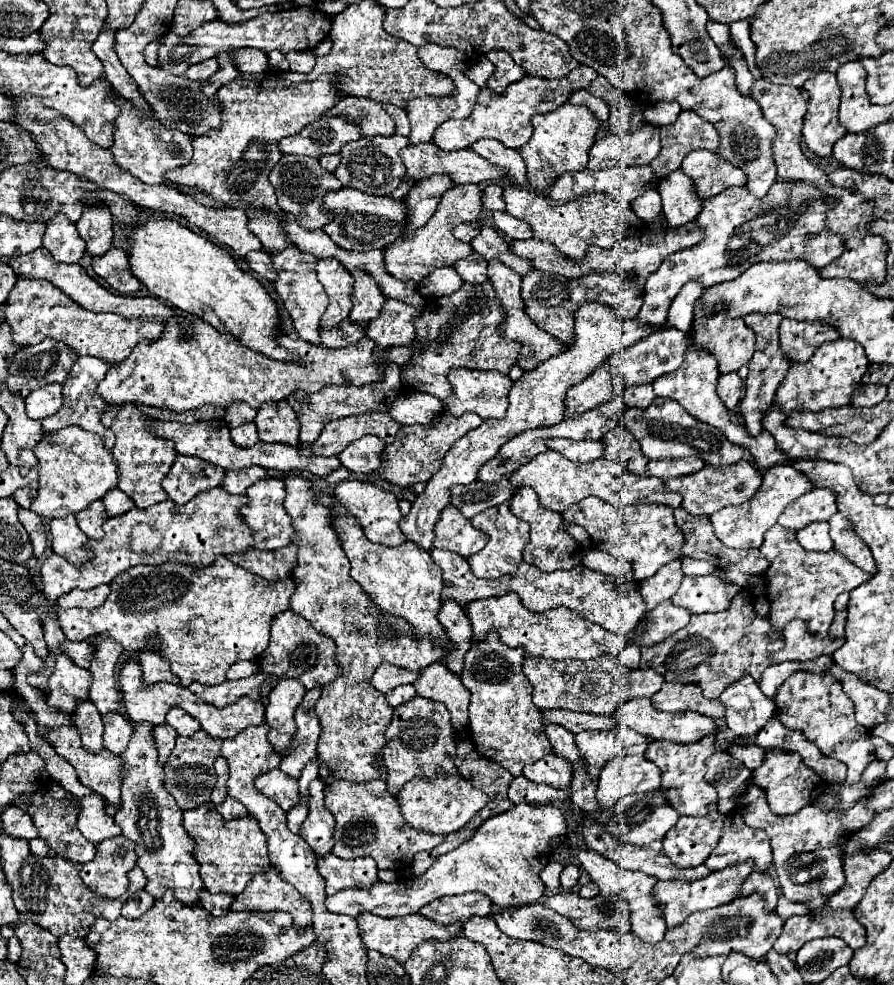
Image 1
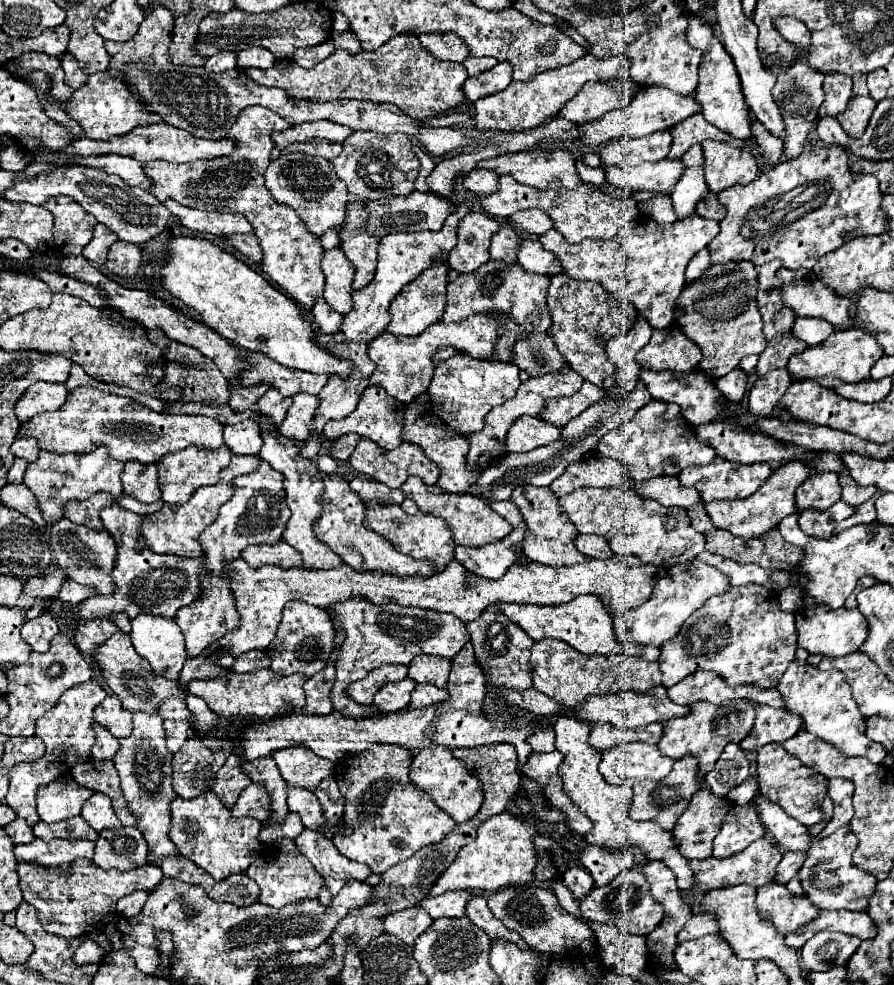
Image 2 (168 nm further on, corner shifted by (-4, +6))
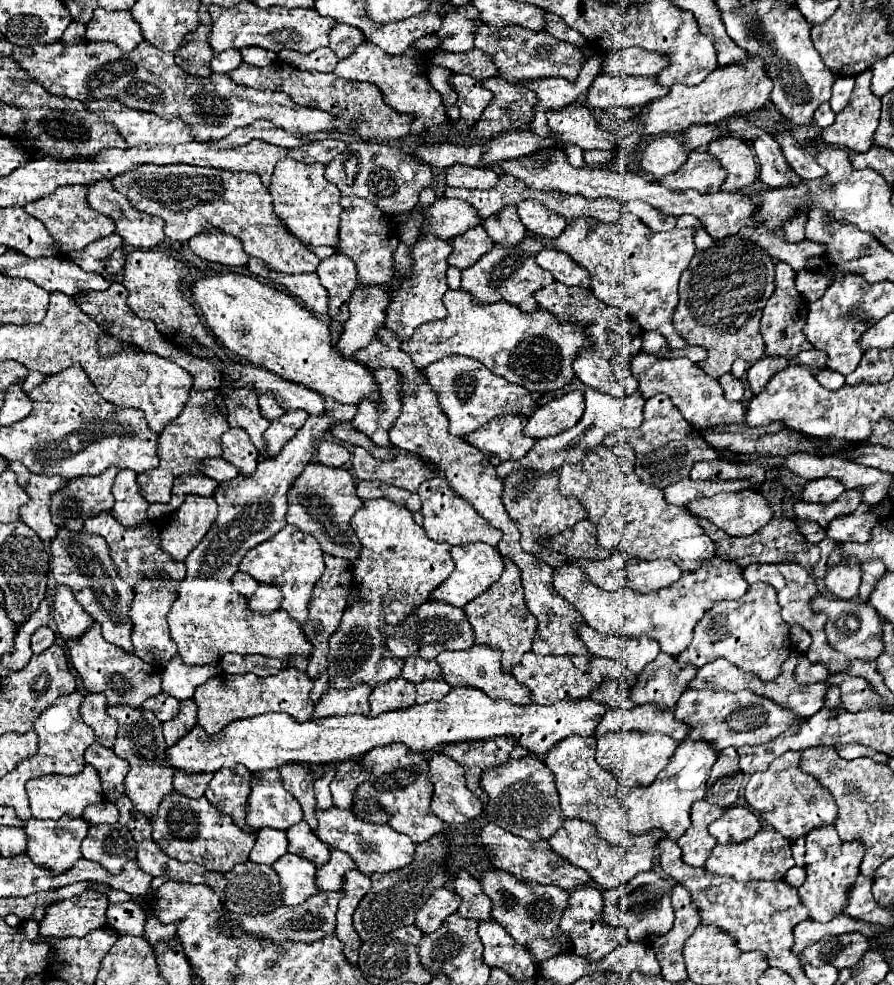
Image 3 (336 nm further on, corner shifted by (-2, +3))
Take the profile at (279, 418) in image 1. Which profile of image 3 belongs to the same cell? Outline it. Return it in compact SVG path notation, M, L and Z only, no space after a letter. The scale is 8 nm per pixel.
M262 394L258 396L258 404L260 404L260 414L266 418L266 420L272 420L272 418L280 418L284 414L284 410L278 406L276 398L272 398L272 394Z

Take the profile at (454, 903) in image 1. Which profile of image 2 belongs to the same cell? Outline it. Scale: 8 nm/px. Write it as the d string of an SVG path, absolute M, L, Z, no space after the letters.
M446 891L438 897L426 897L420 901L420 907L432 917L462 917L466 903L470 901L470 891Z

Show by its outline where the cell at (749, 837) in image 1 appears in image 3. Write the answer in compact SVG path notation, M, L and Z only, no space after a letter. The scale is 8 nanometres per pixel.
M732 806L724 812L724 816L714 820L708 830L718 840L718 844L744 842L760 830L760 820L752 810L744 806Z

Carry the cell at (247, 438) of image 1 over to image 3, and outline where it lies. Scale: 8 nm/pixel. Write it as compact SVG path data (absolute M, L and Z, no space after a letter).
M230 428L222 440L222 458L238 468L242 476L250 476L256 470L258 464L258 450L252 446L252 440L248 434L240 428Z

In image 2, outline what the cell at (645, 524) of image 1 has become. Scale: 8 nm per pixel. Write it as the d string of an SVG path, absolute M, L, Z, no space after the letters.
M626 477L626 485L616 487L616 489L592 489L592 487L582 487L576 489L564 497L560 497L560 507L566 511L570 521L576 525L580 533L596 533L606 537L610 549L618 555L636 555L642 563L646 565L656 565L656 567L676 567L680 563L688 563L694 559L702 549L704 549L704 535L694 531L690 525L690 519L684 509L680 507L664 507L652 499L642 499L634 493L632 489L632 479Z

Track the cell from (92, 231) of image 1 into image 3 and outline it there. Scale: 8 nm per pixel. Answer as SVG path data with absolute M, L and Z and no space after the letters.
M112 234L112 236L106 236L106 238L100 238L92 244L88 244L86 248L78 250L78 258L72 258L84 272L102 272L104 266L106 266L106 260L108 256L116 250L116 248L122 248L122 238L118 234Z

